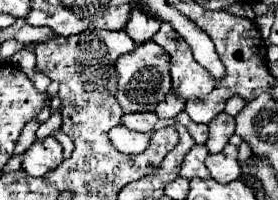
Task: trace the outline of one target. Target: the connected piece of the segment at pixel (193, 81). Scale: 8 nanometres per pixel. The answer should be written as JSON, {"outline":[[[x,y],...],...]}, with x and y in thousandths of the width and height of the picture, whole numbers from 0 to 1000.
{"outline":[[[579,115],[579,145],[558,165],[550,205],[615,275],[615,395],[629,485],[680,505],[745,485],[766,455],[773,395],[694,295],[687,235],[608,115]]]}

